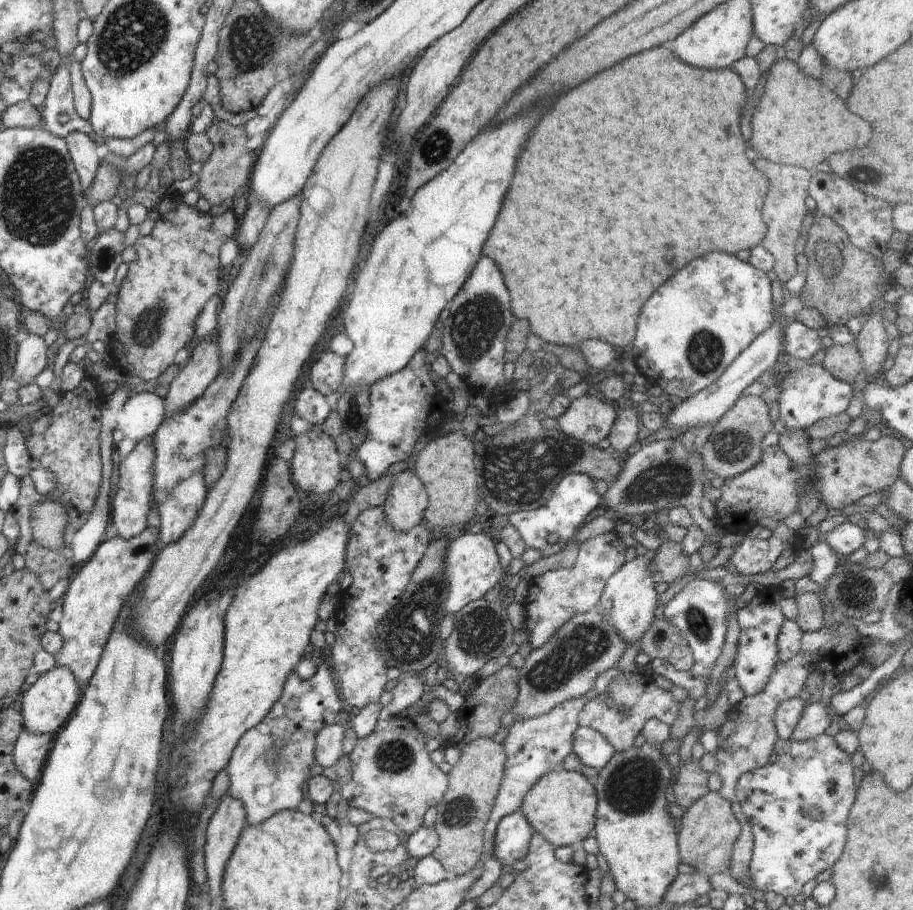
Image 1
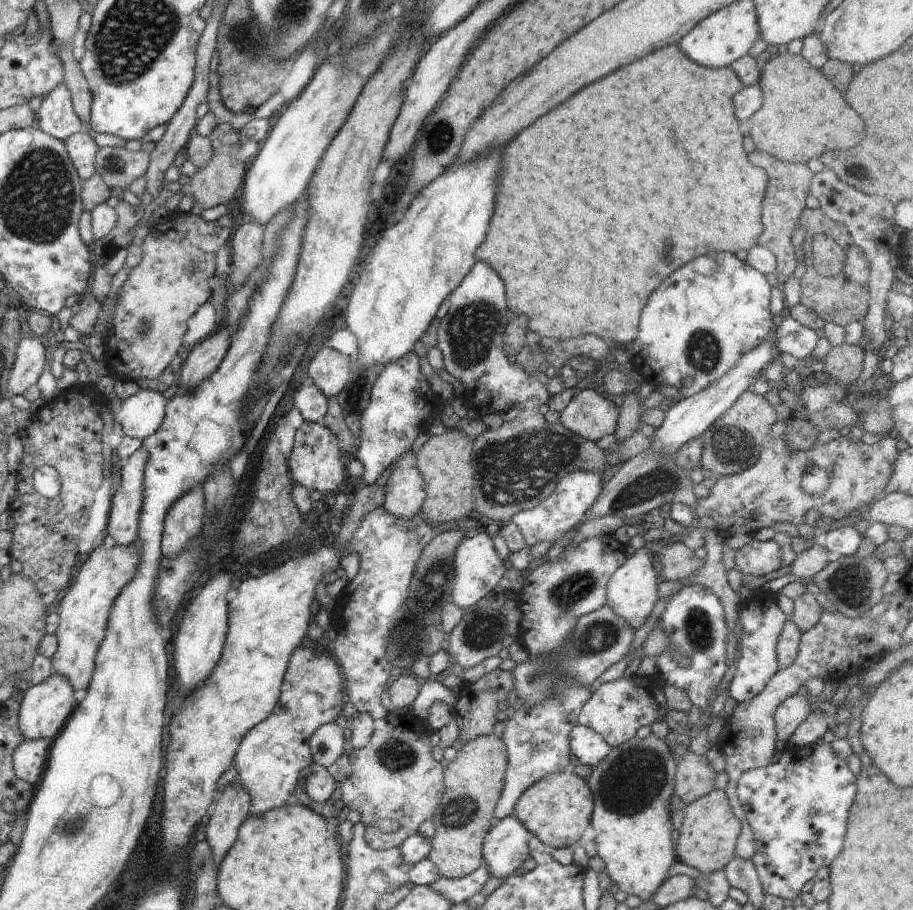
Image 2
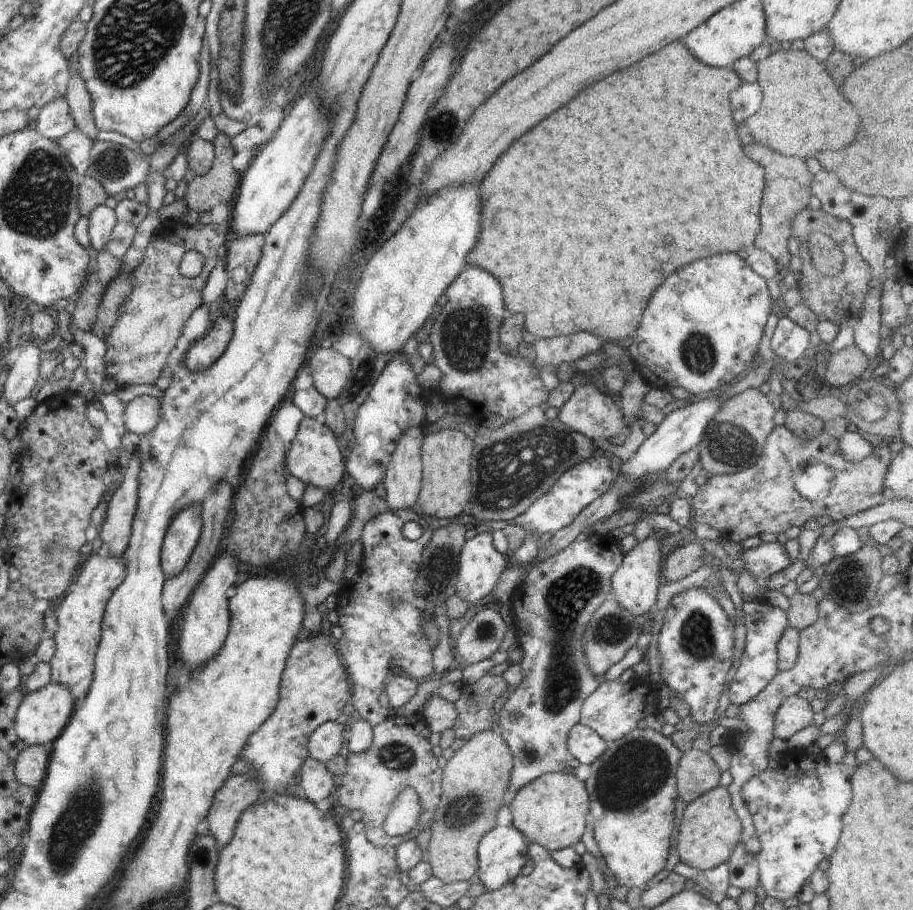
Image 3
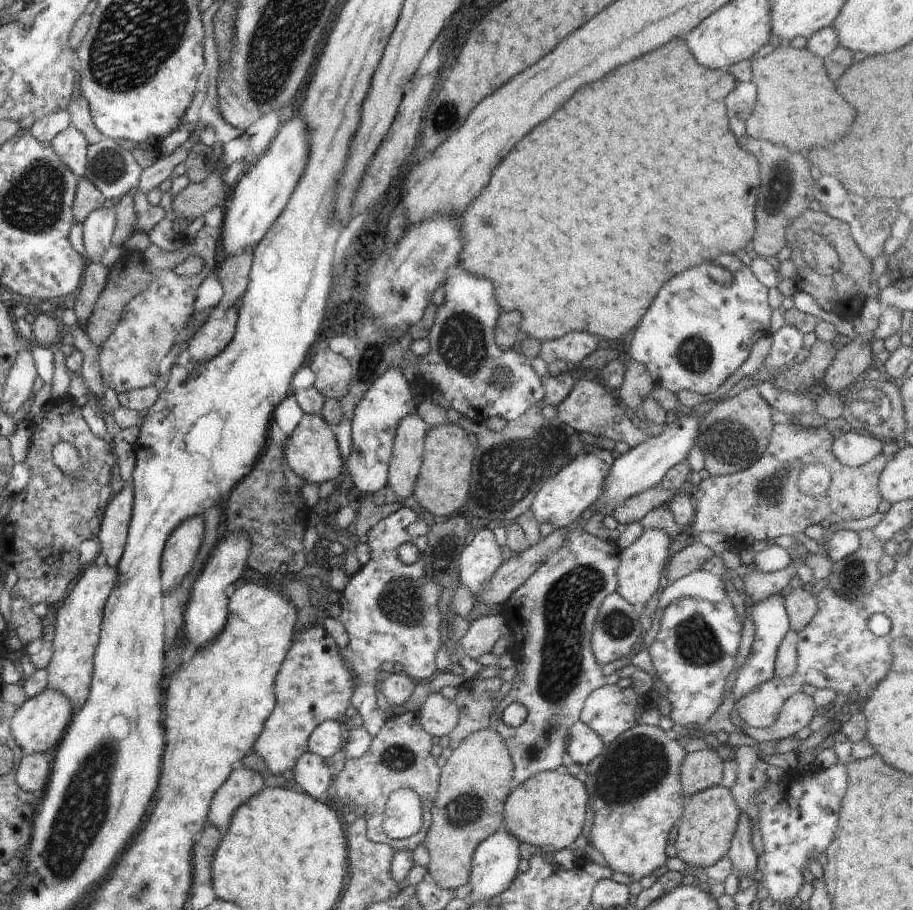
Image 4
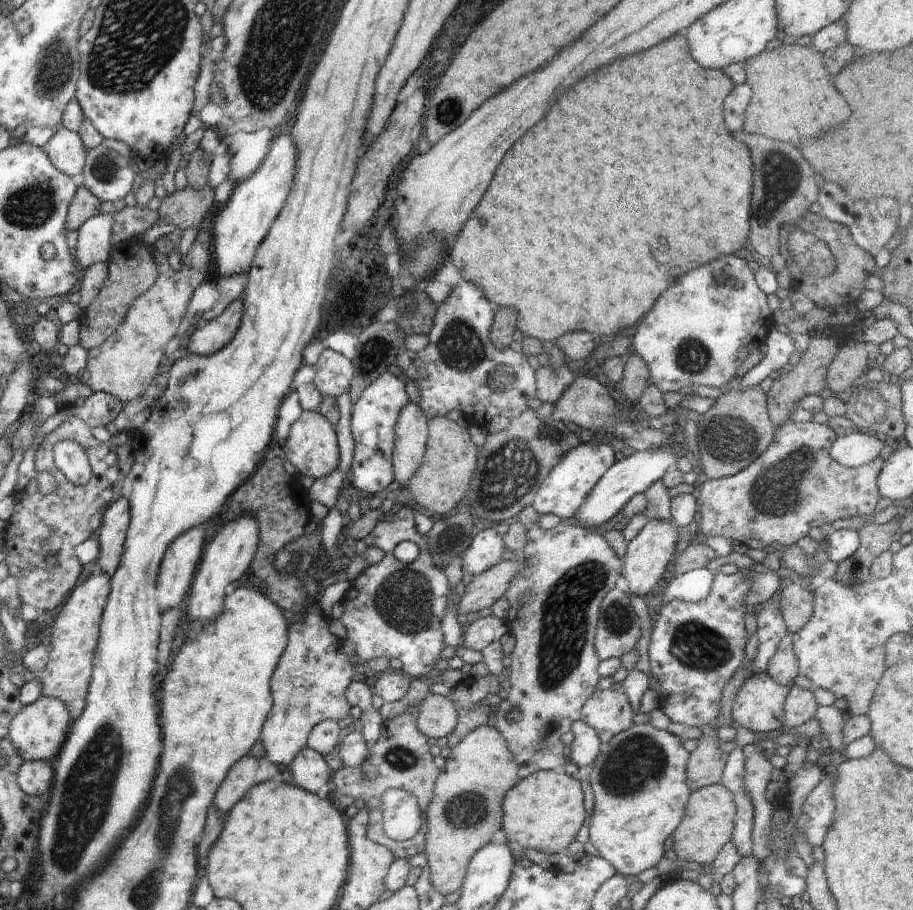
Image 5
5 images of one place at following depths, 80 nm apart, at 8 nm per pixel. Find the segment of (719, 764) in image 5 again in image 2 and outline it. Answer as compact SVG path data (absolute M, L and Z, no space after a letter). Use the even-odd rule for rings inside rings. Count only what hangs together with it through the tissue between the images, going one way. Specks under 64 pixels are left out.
M688 751L677 761L674 793L680 796L686 805L689 805L715 789L716 774L717 772L710 766L705 755Z

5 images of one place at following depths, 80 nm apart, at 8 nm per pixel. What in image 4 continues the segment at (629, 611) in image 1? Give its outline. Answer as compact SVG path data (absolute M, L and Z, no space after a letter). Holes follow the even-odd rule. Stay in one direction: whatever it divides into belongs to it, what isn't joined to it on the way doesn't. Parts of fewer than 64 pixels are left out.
M644 529L635 542L620 552L616 591L625 601L634 606L644 606L654 592L664 585L665 568L671 558L668 553L670 544L671 536L664 530Z

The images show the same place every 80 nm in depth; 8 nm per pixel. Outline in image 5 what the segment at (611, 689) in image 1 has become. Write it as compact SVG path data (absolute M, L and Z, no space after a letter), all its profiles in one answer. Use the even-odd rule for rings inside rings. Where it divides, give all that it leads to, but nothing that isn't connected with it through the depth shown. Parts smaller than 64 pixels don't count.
M596 690L594 694L584 703L581 710L580 720L591 726L605 746L619 732L626 730L634 724L635 714L631 702L622 690Z

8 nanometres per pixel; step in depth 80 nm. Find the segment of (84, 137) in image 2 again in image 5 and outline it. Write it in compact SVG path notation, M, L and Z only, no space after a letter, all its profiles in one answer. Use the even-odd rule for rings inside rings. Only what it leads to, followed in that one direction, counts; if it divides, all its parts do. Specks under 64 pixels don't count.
M61 124L41 149L48 155L52 164L64 174L72 177L83 171L87 150L81 136Z

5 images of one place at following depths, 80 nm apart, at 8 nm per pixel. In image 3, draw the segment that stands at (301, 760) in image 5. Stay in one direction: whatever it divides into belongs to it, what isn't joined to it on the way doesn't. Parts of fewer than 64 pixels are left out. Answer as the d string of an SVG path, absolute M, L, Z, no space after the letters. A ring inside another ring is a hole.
M308 756L298 772L297 781L305 790L305 795L314 804L326 797L334 797L337 778L332 776L325 763Z

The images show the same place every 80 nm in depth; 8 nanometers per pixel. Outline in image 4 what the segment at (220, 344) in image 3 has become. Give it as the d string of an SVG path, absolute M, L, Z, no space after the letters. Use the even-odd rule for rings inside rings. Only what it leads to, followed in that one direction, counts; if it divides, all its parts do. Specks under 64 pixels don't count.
M232 307L223 318L208 318L188 340L187 349L191 359L206 362L220 354L232 340L238 317L238 308Z

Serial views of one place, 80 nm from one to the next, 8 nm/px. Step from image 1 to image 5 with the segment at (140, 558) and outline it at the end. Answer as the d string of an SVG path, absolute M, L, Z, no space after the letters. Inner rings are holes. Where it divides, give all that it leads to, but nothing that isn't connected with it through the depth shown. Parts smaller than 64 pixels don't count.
M104 573L90 576L70 592L62 610L56 614L51 632L48 662L37 677L45 697L61 700L73 720L80 718L86 706L89 682L93 673L93 658L99 637L99 624L108 598L111 579Z

